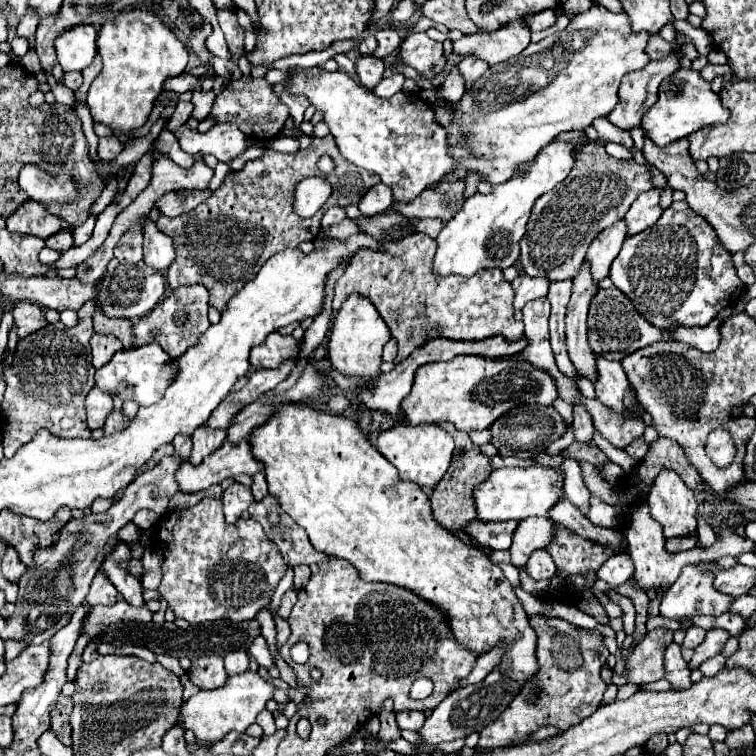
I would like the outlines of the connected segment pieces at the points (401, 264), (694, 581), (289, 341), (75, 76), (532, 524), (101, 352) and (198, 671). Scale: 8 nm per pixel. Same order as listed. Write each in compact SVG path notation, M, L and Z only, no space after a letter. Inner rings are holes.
M415 232L415 236L403 240L399 248L391 248L391 252L359 252L335 284L335 312L351 292L359 292L375 304L391 336L397 340L399 352L395 364L435 338L485 340L503 334L507 340L517 340L523 334L523 324L513 318L513 288L501 270L483 270L471 278L437 276L431 268L436 249L435 240Z
M697 564L683 566L679 578L671 584L661 600L663 618L685 618L685 616L721 616L729 610L735 598L725 596L713 586L715 574Z
M273 332L265 338L263 344L251 348L249 362L255 368L277 368L285 360L297 354L297 340L293 336L281 336Z
M65 72L63 74L63 80L61 80L61 84L67 86L67 88L71 88L71 90L77 90L81 82L83 82L81 72Z
M531 518L531 520L521 520L519 528L515 530L513 544L509 548L511 552L511 564L517 568L523 568L527 562L527 556L535 548L545 548L551 542L553 536L553 520L551 518Z
M93 334L91 338L91 358L95 368L103 368L115 352L123 350L123 344L113 334Z
M219 656L195 658L191 668L187 670L187 676L201 690L223 688L223 684L227 682L227 672L223 668L223 658L219 658Z

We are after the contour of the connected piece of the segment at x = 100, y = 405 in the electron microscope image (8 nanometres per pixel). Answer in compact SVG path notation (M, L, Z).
M97 386L91 388L85 400L85 410L87 410L87 424L91 430L103 428L107 414L113 410L113 400L107 392L99 390Z

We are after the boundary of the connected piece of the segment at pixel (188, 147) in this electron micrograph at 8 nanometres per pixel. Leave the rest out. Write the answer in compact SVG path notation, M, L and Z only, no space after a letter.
M185 124L175 132L179 146L189 154L213 154L219 162L229 162L245 152L247 136L235 124L215 124L209 132L191 130Z

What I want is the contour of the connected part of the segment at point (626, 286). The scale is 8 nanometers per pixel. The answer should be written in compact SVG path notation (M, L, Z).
M673 202L659 222L635 236L627 236L619 256L613 260L609 270L611 282L633 302L635 310L651 324L661 330L675 330L677 326L707 326L725 306L735 304L743 292L731 254L719 242L715 230L707 220L695 214L687 202Z

